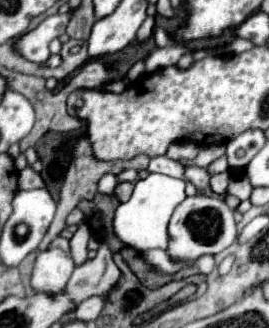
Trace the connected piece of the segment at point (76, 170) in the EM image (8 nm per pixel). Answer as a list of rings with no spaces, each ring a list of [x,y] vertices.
[[[79,138],[79,140],[71,142],[71,152],[73,152],[73,160],[71,160],[71,166],[69,166],[69,170],[67,170],[65,182],[63,182],[63,188],[61,188],[61,194],[59,194],[55,220],[51,222],[51,226],[49,226],[49,230],[47,230],[45,238],[43,238],[43,242],[39,244],[37,252],[45,250],[45,248],[47,248],[47,246],[49,246],[49,244],[59,236],[59,232],[63,232],[63,230],[65,230],[65,218],[67,218],[67,214],[69,214],[69,212],[71,212],[71,210],[73,210],[73,208],[75,208],[83,198],[91,198],[91,196],[95,196],[95,192],[97,192],[97,182],[99,182],[99,178],[101,178],[103,174],[107,174],[107,172],[119,174],[119,172],[123,172],[123,170],[127,170],[127,168],[145,170],[145,168],[147,168],[147,164],[149,164],[149,156],[147,156],[147,154],[139,154],[139,156],[135,156],[135,158],[131,158],[131,160],[111,160],[111,162],[97,160],[97,158],[93,156],[91,142],[89,142],[87,138]]]

